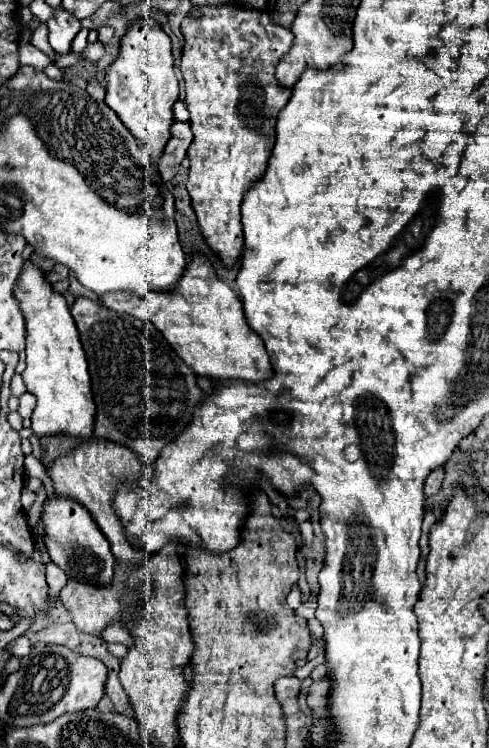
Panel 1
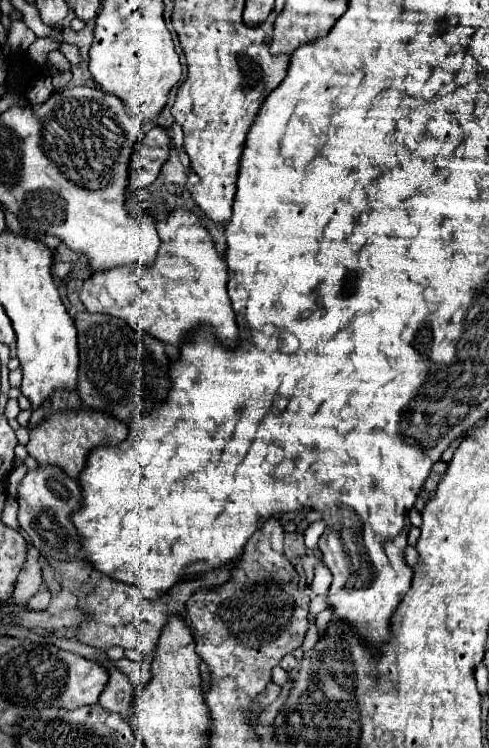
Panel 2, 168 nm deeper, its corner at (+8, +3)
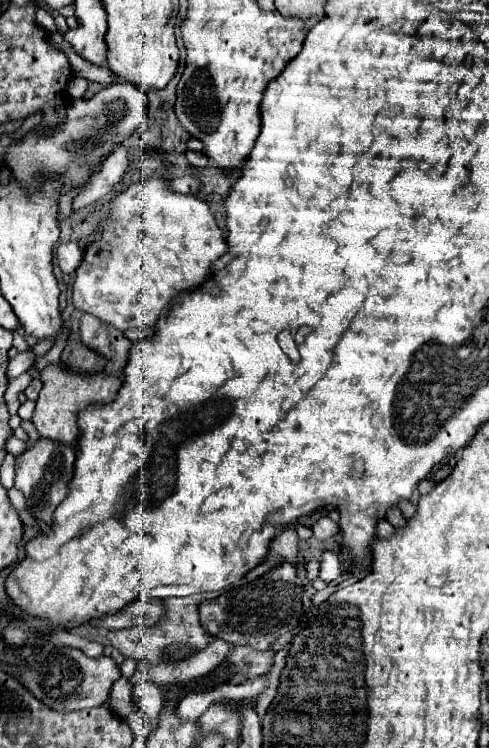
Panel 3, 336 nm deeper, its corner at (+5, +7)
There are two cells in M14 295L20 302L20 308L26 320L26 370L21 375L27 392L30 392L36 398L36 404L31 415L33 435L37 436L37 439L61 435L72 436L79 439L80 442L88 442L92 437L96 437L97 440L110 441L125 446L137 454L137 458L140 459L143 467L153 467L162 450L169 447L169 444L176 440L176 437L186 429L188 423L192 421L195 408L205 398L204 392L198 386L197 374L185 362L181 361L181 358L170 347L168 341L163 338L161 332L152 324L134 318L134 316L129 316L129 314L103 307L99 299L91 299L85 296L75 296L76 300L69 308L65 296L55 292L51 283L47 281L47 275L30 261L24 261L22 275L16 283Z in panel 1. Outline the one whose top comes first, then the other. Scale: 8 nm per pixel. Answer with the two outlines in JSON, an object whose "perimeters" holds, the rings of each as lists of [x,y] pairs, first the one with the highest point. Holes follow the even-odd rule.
{"perimeters":[[[[24,261],[14,295],[26,320],[26,370],[21,375],[27,392],[36,398],[31,415],[33,435],[37,439],[65,435],[88,442],[93,437],[96,403],[86,353],[65,296],[55,292],[47,275],[30,261]]],[[[75,296],[69,308],[78,329],[89,367],[96,420],[93,437],[110,441],[134,451],[143,467],[153,467],[162,450],[176,440],[192,421],[195,408],[204,400],[204,392],[197,382],[197,374],[174,352],[161,332],[152,324],[103,307],[99,299]]]]}

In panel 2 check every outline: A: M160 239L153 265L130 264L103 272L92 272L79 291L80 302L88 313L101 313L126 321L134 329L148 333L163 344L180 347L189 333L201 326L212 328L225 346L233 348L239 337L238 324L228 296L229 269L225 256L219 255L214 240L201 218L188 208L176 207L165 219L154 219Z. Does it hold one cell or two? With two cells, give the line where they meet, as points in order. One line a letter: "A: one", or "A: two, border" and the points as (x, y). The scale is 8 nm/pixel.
A: one

